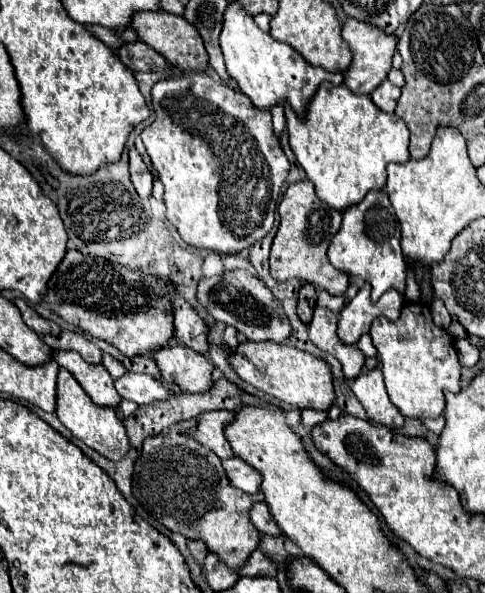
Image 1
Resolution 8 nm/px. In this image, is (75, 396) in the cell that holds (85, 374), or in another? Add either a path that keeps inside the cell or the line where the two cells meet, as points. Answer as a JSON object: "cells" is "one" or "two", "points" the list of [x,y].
{"cells":"two","points":[[61,369],[66,369],[72,373],[75,381],[78,381],[78,384],[82,386],[84,392],[88,394],[90,400],[95,405],[117,409]]}

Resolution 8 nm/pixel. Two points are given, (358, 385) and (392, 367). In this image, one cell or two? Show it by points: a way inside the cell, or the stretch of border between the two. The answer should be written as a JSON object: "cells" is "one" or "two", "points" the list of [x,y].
{"cells":"two","points":[[380,367],[383,372],[386,392],[392,404],[405,417]]}

